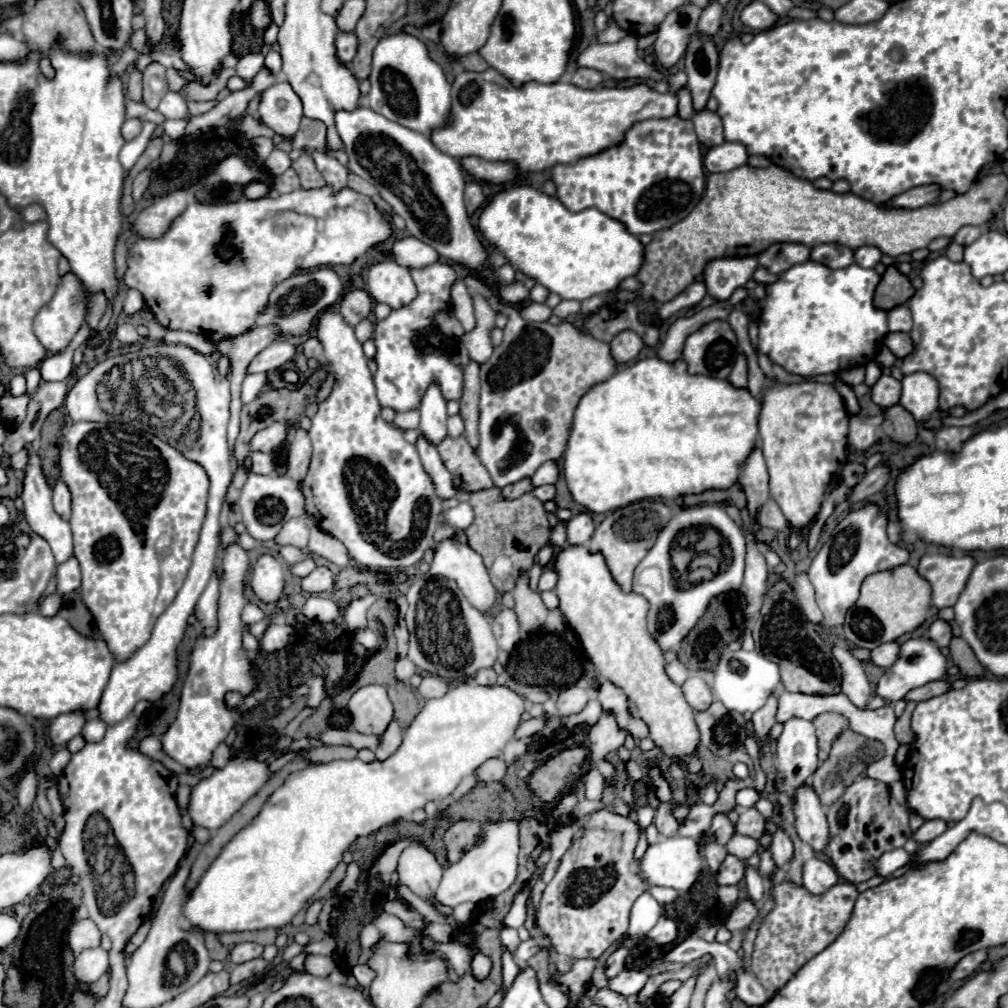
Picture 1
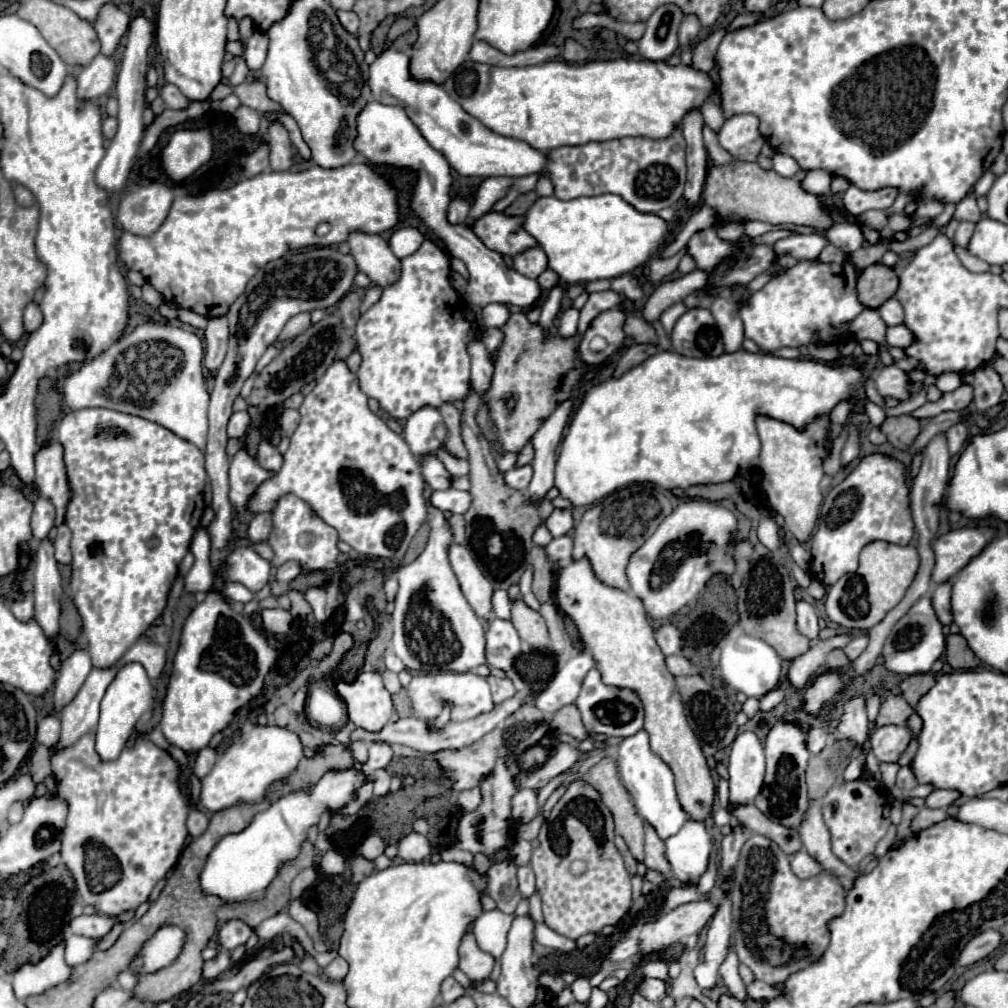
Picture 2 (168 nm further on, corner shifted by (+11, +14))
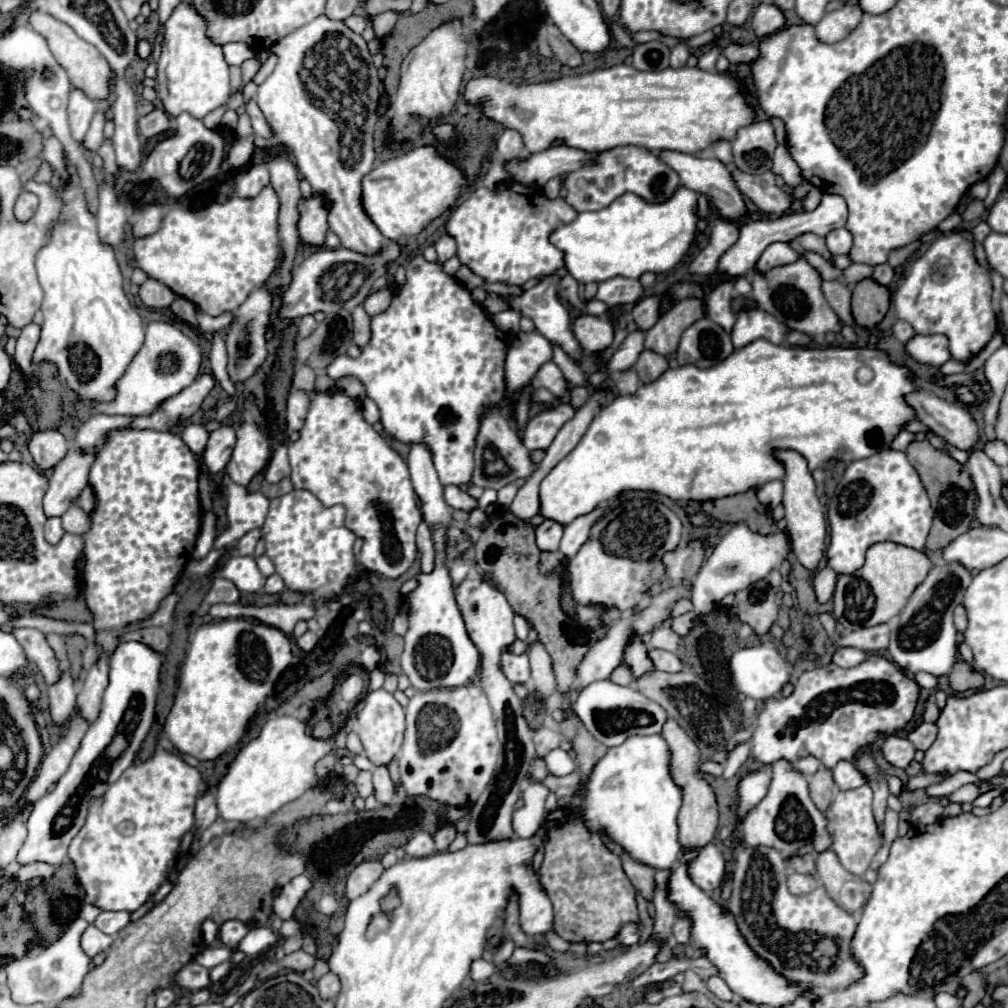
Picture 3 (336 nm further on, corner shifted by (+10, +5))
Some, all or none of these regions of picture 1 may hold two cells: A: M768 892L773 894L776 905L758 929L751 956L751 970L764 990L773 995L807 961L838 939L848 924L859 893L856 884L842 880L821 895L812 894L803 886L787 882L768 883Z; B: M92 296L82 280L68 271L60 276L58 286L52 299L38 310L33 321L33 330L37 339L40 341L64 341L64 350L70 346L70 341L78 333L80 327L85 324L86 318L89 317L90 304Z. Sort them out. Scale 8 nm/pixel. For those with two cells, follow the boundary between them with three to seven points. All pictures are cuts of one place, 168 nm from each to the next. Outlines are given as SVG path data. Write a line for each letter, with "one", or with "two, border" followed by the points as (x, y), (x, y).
A: one
B: one

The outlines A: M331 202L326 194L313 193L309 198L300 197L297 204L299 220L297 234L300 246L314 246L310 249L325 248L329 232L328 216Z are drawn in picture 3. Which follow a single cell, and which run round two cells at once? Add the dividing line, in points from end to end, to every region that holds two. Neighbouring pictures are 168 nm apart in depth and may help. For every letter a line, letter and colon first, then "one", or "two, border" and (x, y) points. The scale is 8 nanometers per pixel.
A: one

